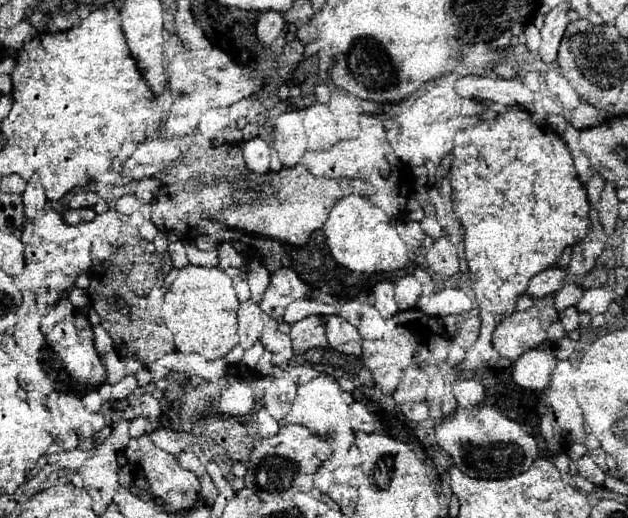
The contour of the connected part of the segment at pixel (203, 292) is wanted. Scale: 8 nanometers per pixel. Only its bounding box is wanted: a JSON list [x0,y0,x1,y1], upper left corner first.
[159,266,239,358]

